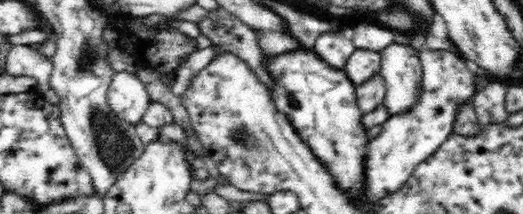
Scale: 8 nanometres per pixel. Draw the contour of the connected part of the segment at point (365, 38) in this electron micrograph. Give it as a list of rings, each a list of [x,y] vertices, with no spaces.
[[[361,24],[349,29],[355,48],[381,52],[391,43],[410,44],[411,34],[391,32],[391,29],[379,28],[378,25]]]

